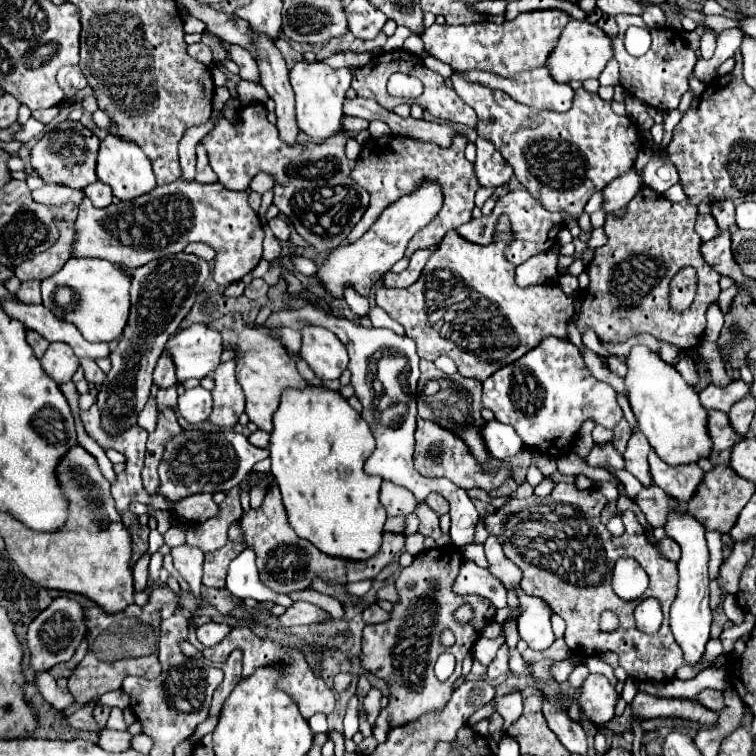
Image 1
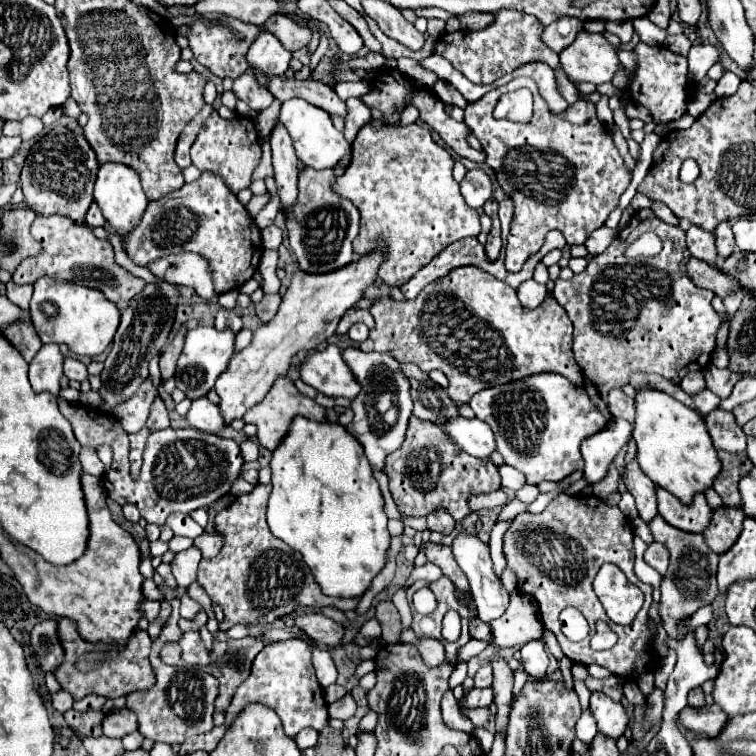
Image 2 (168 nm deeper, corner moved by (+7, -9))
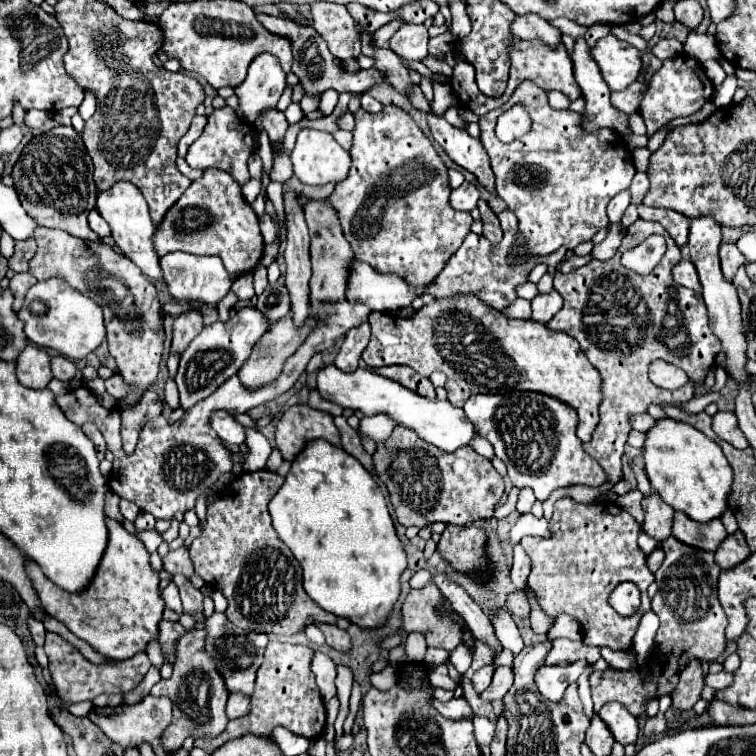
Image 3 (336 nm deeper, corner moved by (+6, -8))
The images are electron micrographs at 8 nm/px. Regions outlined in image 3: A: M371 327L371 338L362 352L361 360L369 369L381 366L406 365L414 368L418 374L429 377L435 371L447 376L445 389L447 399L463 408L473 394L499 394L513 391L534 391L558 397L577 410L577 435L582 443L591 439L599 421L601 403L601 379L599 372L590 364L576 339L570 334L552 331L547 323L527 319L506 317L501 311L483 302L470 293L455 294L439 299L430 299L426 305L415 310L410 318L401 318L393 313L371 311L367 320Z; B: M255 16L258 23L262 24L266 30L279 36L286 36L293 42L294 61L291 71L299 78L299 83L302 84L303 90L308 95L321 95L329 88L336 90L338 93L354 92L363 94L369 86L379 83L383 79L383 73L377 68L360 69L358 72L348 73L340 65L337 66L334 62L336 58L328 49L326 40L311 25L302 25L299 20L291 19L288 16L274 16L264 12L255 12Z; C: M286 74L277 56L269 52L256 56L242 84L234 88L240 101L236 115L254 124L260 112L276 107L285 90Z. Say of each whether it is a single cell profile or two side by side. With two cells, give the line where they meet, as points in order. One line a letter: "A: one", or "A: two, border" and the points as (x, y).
A: one
B: one
C: one

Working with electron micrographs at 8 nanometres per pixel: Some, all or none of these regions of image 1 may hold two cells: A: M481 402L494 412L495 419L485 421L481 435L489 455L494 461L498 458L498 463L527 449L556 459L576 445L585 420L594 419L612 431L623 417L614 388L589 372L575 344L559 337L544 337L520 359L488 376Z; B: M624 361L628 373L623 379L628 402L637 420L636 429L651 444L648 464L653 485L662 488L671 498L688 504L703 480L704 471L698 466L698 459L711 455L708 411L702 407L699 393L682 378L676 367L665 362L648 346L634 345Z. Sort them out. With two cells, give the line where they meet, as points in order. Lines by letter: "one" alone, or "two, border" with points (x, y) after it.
A: two, border (494, 419), (508, 423), (527, 448)
B: two, border (651, 448), (662, 460), (673, 466), (688, 462), (696, 463)

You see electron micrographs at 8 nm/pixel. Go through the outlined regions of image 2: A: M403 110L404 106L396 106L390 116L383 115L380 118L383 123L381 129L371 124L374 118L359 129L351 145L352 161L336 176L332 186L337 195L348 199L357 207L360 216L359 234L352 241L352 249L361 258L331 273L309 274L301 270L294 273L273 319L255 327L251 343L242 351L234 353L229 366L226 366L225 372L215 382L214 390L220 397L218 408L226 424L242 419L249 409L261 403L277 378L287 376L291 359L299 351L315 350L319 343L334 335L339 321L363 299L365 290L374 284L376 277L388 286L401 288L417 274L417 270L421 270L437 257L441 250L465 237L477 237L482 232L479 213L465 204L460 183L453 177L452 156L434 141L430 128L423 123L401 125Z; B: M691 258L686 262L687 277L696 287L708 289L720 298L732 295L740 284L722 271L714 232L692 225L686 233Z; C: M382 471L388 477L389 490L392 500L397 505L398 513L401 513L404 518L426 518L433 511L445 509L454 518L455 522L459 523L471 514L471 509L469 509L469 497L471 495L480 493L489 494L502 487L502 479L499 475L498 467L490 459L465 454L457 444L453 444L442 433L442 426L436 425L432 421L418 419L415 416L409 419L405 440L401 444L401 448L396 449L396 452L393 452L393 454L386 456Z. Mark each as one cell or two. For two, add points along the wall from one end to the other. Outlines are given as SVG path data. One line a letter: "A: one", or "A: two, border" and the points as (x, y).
A: two, border (361, 255), (379, 248), (383, 252), (383, 259), (376, 271), (378, 276)
B: two, border (691, 258), (704, 260), (721, 270)
C: one

